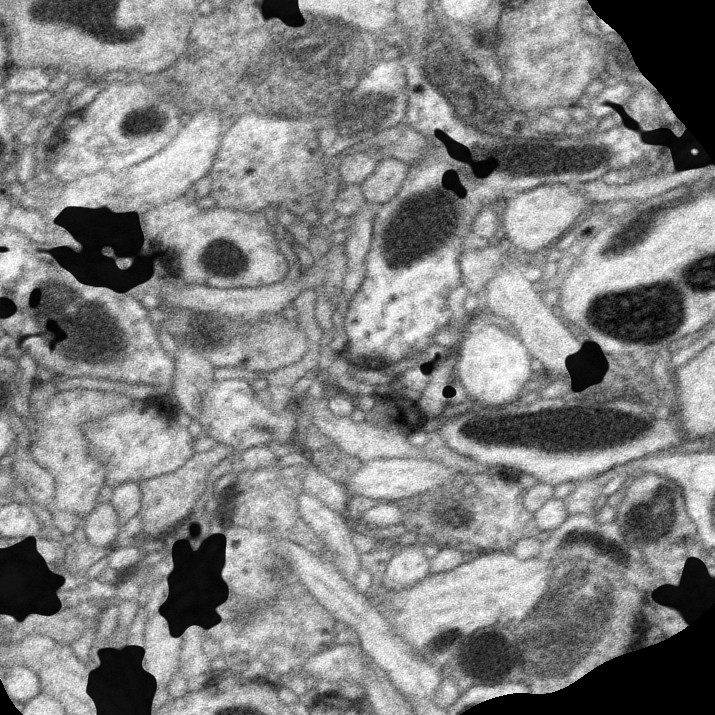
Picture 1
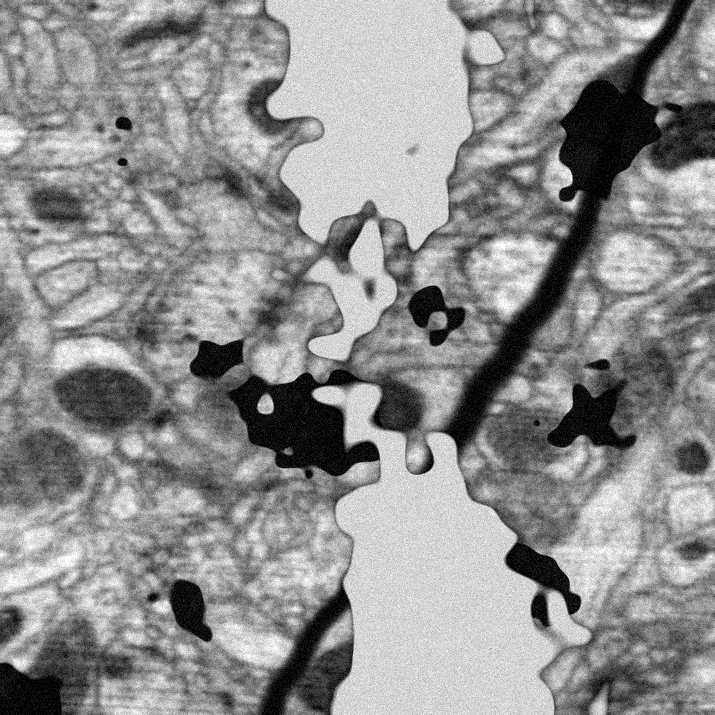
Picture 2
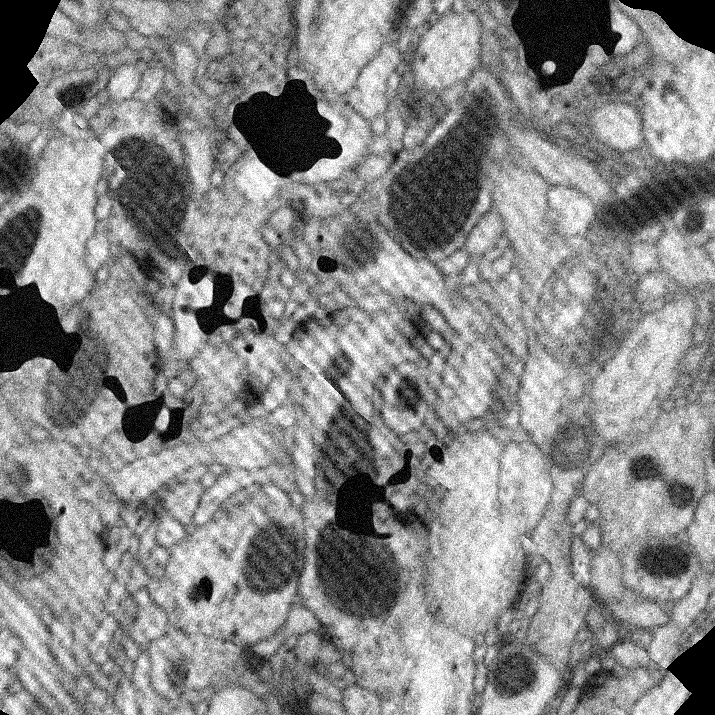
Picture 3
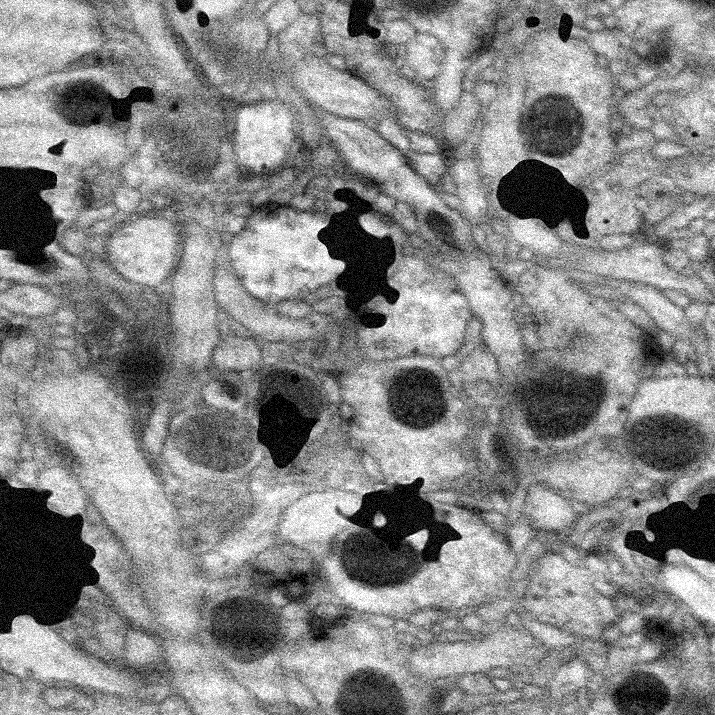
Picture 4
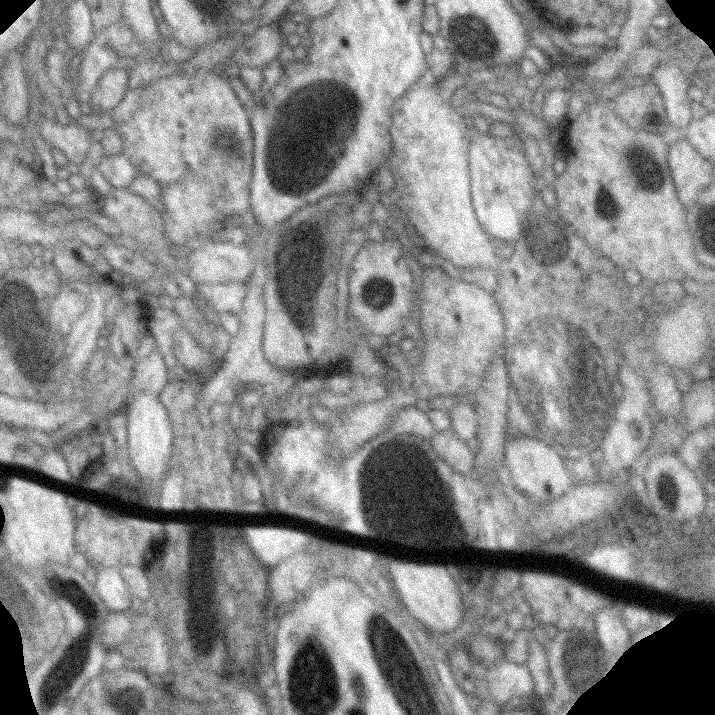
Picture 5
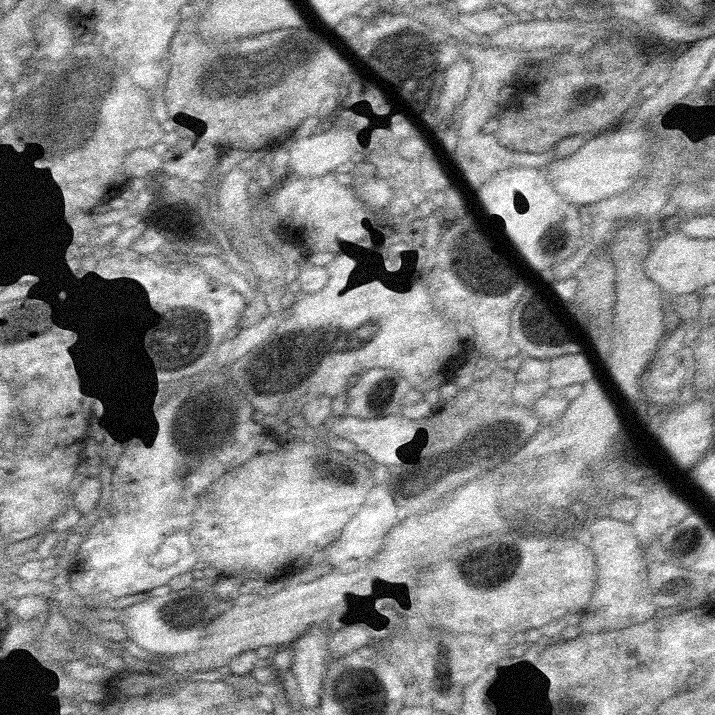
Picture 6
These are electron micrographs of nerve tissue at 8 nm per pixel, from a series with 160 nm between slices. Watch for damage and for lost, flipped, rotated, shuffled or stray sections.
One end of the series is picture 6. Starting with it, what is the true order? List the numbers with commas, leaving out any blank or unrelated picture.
6, 3, 5, 1, 2, 4

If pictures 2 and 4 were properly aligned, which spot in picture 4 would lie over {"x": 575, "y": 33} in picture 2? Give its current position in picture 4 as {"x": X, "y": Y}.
{"x": 266, "y": 6}

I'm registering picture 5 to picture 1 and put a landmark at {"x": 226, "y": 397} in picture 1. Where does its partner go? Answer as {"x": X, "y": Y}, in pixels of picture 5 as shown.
{"x": 234, "y": 287}

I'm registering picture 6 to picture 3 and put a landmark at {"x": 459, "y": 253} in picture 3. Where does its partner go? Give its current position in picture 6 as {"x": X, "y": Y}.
{"x": 532, "y": 359}

